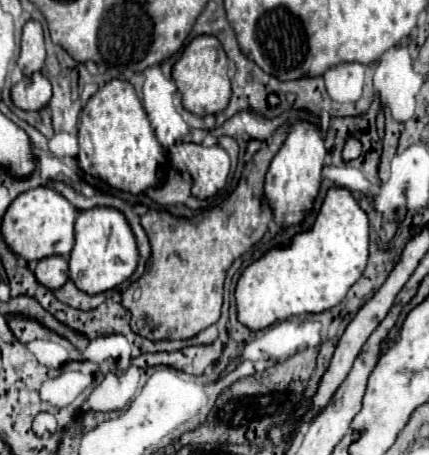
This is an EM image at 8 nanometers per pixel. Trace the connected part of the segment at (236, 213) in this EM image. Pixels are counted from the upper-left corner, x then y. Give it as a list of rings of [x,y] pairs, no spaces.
[[[281,126],[267,142],[263,142],[261,150],[253,156],[251,166],[243,170],[243,176],[233,190],[233,194],[217,208],[207,212],[205,216],[195,216],[191,220],[185,218],[173,218],[165,210],[151,210],[145,216],[141,216],[141,226],[149,236],[151,242],[151,258],[149,266],[145,268],[143,276],[133,282],[123,294],[121,304],[131,312],[131,330],[147,340],[185,340],[197,336],[207,326],[215,324],[221,316],[221,304],[223,304],[223,282],[229,266],[235,258],[249,252],[267,232],[267,226],[273,218],[271,208],[263,196],[263,178],[265,172],[281,148],[287,134],[287,126]]]

